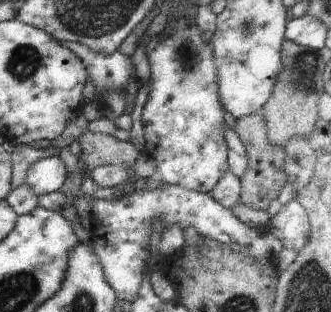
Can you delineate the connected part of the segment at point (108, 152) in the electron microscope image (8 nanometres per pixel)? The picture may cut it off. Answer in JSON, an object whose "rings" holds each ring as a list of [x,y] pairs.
{"rings":[[[86,132],[79,137],[79,161],[85,169],[114,165],[132,168],[139,151],[131,142],[118,140],[111,134]]]}

